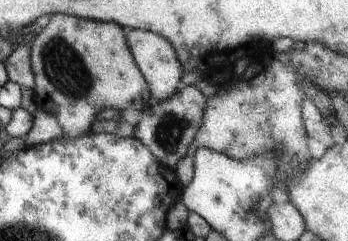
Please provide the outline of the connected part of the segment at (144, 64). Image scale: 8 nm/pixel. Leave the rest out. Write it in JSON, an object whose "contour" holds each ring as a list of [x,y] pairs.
{"contour":[[[140,29],[128,31],[127,41],[132,41],[131,52],[150,82],[152,101],[162,102],[174,96],[185,73],[175,46],[156,33]]]}

